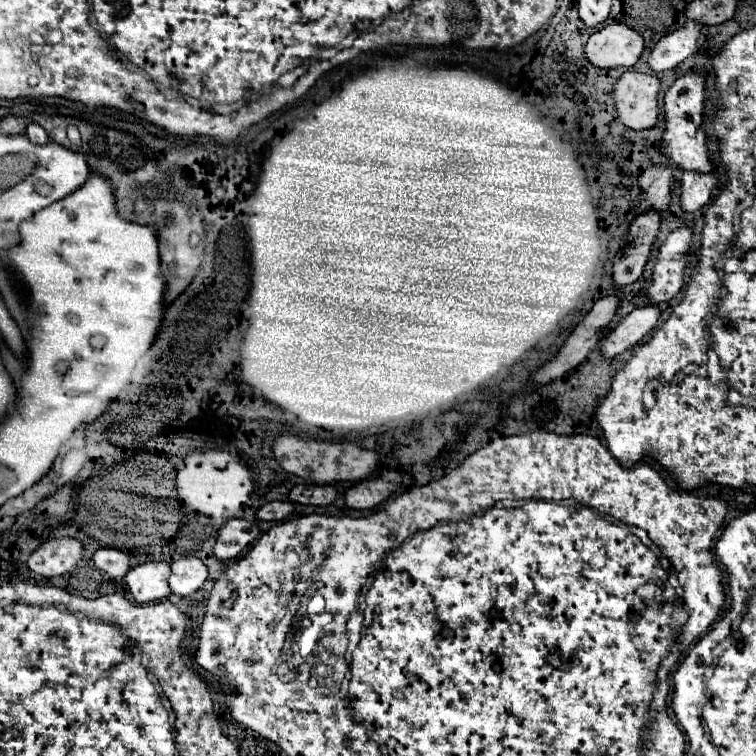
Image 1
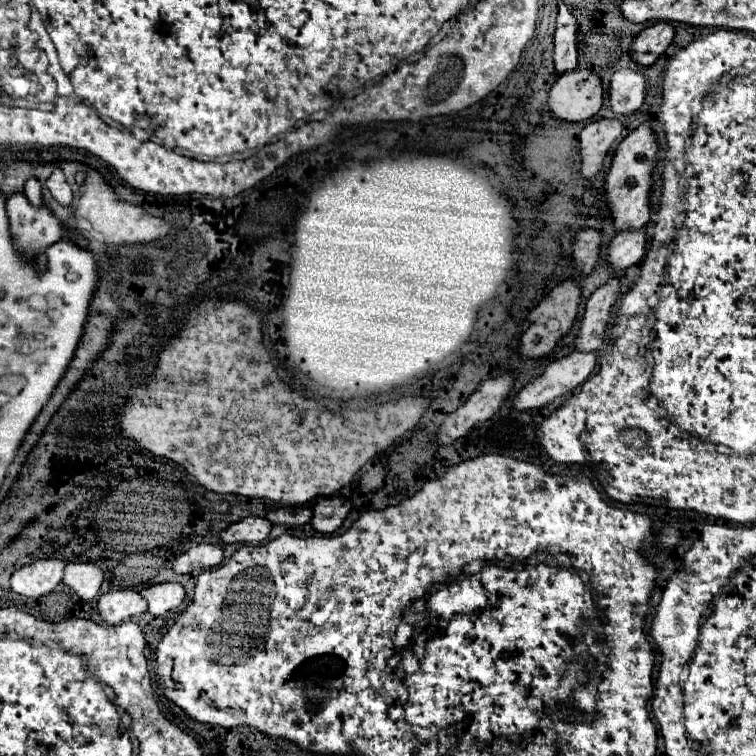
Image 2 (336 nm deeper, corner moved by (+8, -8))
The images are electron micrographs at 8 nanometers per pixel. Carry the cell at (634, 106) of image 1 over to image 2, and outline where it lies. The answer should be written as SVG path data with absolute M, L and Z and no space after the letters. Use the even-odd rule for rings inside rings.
M600 120L584 126L580 134L580 162L582 178L592 178L602 168L604 156L610 146L622 134L622 124L618 120Z

